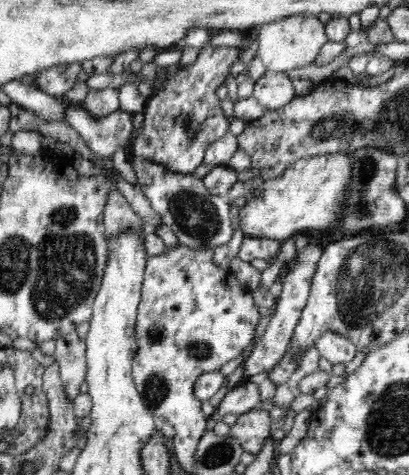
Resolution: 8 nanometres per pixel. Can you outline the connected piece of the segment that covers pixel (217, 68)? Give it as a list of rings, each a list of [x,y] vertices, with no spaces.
[[[207,45],[199,51],[199,56],[192,66],[181,68],[174,76],[166,79],[166,85],[156,95],[149,96],[144,107],[144,125],[138,136],[133,140],[129,151],[141,158],[151,159],[165,170],[193,174],[195,168],[204,161],[207,147],[215,140],[223,138],[229,132],[230,118],[227,118],[221,109],[221,100],[217,95],[217,88],[224,84],[229,76],[229,69],[242,55],[240,47]]]

